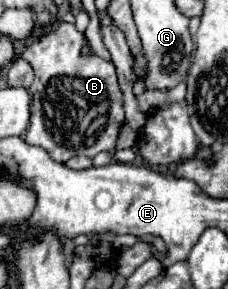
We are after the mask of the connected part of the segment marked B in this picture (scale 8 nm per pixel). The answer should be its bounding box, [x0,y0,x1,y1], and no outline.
[22,22,124,162]

